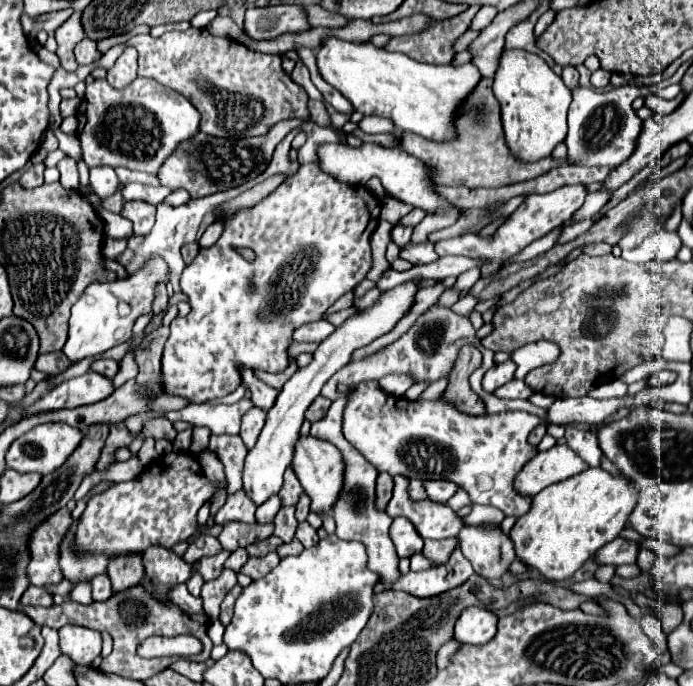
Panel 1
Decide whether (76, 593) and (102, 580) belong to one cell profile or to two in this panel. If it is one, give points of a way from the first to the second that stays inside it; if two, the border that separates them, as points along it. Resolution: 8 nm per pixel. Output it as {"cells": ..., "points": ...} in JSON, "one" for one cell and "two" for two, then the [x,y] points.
{"cells":"two","points":[[90,581],[93,601]]}

